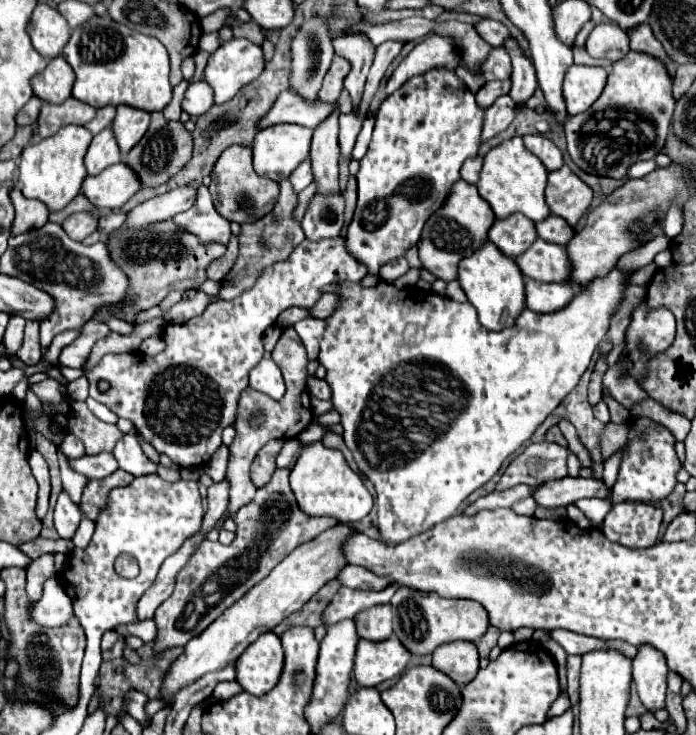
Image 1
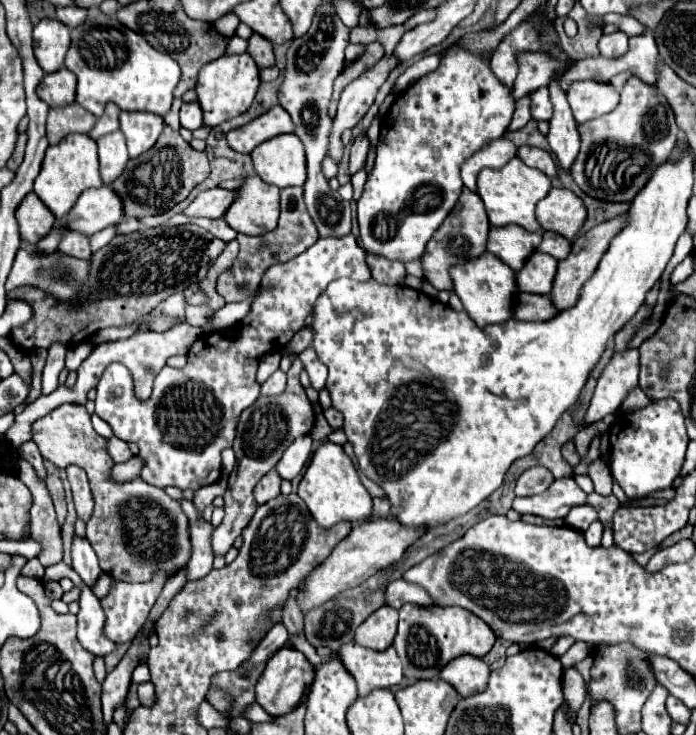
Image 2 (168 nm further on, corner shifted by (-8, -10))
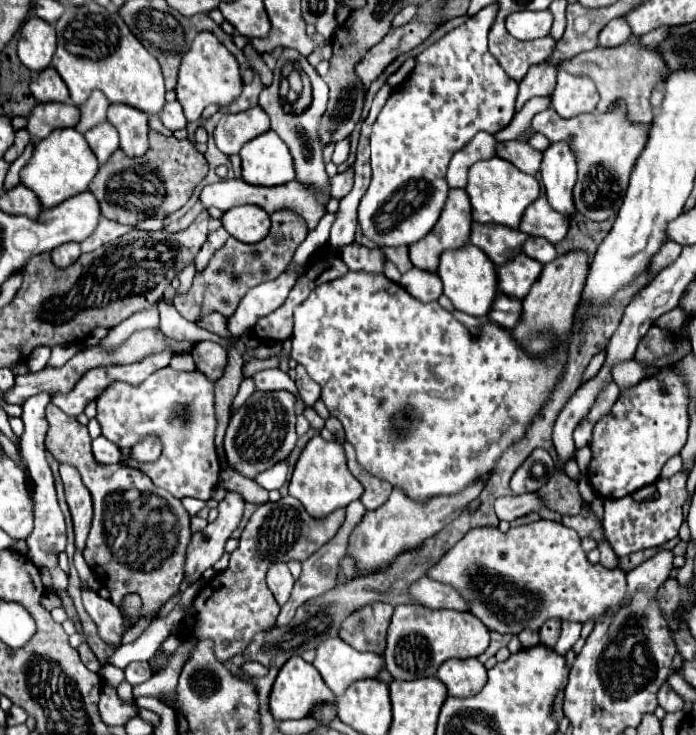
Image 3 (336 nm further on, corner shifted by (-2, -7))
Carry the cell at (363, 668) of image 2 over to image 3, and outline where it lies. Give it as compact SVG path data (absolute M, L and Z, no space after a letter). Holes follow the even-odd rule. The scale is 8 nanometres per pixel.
M342 638L322 642L312 664L334 696L342 696L356 680L376 678L378 672L386 668L382 654L358 652L350 644L344 644Z

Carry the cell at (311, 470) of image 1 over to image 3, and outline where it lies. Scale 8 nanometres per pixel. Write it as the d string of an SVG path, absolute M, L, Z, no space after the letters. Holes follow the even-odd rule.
M314 436L306 444L296 462L290 480L290 496L298 498L310 516L324 518L338 508L346 508L352 500L358 500L360 494L362 494L362 484L348 472L342 444L326 442L322 436Z

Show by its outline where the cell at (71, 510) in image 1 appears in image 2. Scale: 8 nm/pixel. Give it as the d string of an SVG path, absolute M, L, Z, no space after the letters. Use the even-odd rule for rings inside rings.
M74 537L74 543L72 543L72 567L80 575L84 585L94 589L102 569L98 565L98 557L96 557L94 549L90 547L90 543L86 539Z

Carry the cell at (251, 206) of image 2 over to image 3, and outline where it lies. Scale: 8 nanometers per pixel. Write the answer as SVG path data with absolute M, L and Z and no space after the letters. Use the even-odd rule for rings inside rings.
M258 206L230 208L220 220L230 236L246 244L262 240L270 230L270 216Z

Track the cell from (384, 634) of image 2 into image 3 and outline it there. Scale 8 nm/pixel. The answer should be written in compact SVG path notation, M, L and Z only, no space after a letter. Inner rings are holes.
M384 602L360 608L354 612L354 616L348 616L342 622L340 638L356 650L382 654L386 648L386 630L392 618L392 610L394 608Z

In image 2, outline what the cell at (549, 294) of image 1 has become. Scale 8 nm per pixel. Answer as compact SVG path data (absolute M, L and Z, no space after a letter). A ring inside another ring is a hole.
M518 293L516 295L514 319L520 319L520 321L548 321L556 313L558 311L552 307L552 303L546 295L534 295L534 293Z

